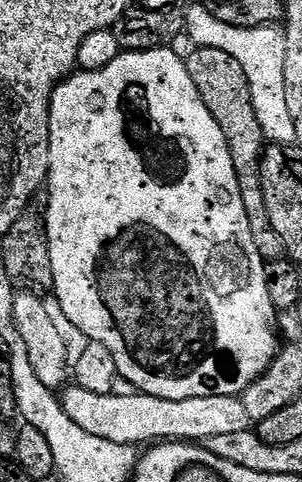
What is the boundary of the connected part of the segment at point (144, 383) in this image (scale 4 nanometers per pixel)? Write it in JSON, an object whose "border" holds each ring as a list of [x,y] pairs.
{"border":[[[163,46],[153,48],[147,52],[127,52],[125,50],[118,53],[118,57],[108,66],[97,68],[91,72],[75,71],[73,74],[61,80],[54,87],[54,93],[50,98],[50,121],[48,122],[48,166],[50,175],[46,178],[45,187],[48,189],[48,199],[46,202],[46,225],[48,226],[48,242],[50,243],[50,257],[52,258],[52,278],[54,286],[52,295],[60,302],[64,314],[68,314],[72,326],[86,335],[87,341],[106,347],[116,358],[119,377],[125,383],[131,384],[143,396],[155,396],[156,398],[168,398],[169,400],[183,400],[184,398],[204,398],[205,396],[236,396],[241,397],[256,378],[260,378],[268,370],[268,366],[274,361],[275,356],[280,351],[278,344],[278,319],[280,313],[272,306],[272,298],[268,298],[268,286],[264,282],[264,270],[267,261],[256,250],[256,242],[252,242],[252,230],[248,230],[248,210],[244,210],[244,198],[240,198],[240,186],[236,178],[236,166],[232,166],[232,154],[228,154],[228,142],[224,142],[224,134],[220,131],[220,126],[216,126],[216,118],[208,114],[208,106],[204,106],[204,98],[200,98],[196,82],[192,82],[192,77],[188,75],[185,59],[173,52],[173,47]]]}

